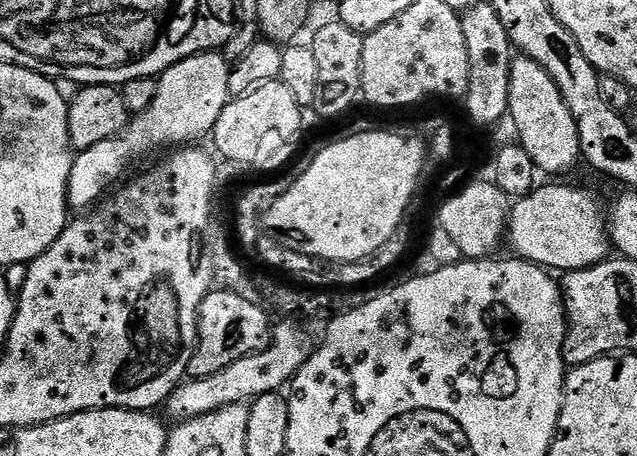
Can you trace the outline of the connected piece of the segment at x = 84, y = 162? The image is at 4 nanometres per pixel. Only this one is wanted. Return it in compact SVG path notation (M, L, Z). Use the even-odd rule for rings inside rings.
M213 51L179 61L161 73L156 83L154 103L150 103L146 111L135 114L120 136L94 143L94 147L81 149L75 154L68 184L69 206L73 210L80 209L76 211L90 210L121 180L119 177L135 161L150 156L155 149L168 151L173 147L188 147L199 142L196 141L199 137L207 138L230 100L229 68L230 62L224 58L223 52Z

